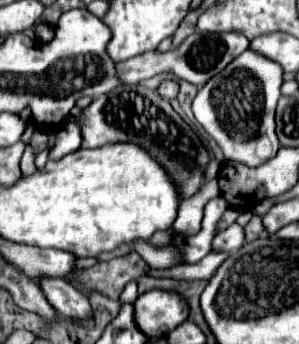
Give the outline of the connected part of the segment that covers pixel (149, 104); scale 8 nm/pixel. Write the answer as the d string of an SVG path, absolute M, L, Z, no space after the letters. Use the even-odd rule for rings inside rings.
M122 85L106 95L96 97L92 105L84 109L80 127L84 137L82 147L96 149L108 143L134 143L146 149L152 159L168 173L182 201L196 195L204 183L204 171L210 163L210 153L200 143L190 125L184 123L182 117L172 109L170 101L162 99L156 91L144 85Z

